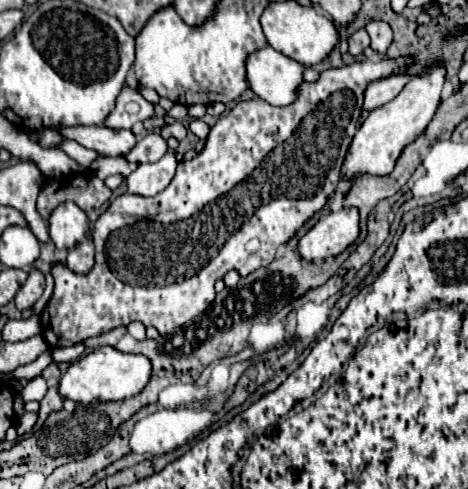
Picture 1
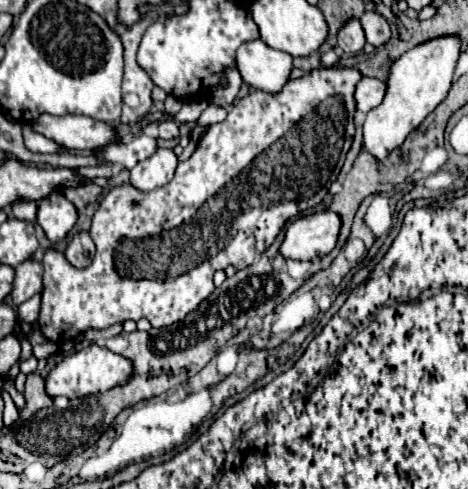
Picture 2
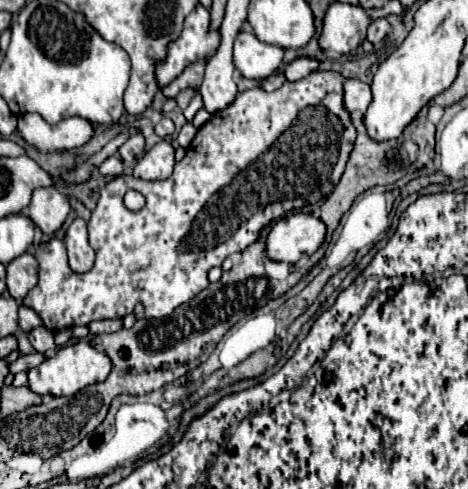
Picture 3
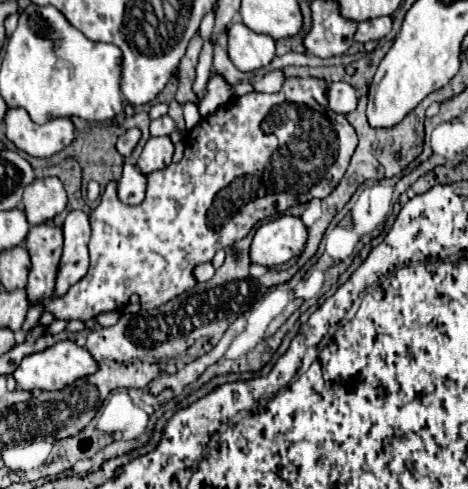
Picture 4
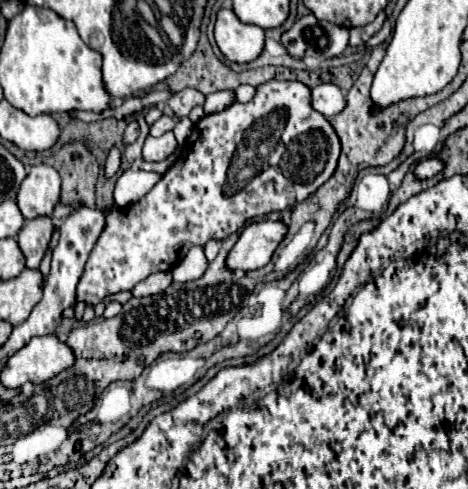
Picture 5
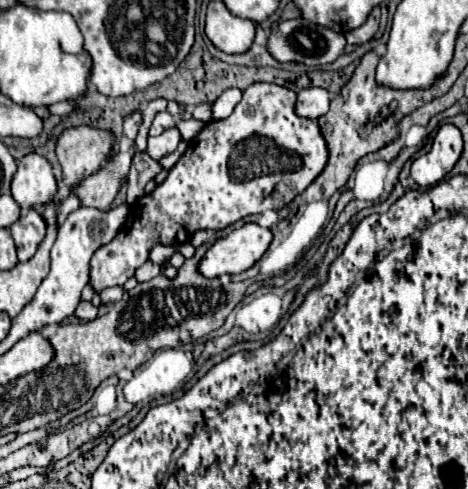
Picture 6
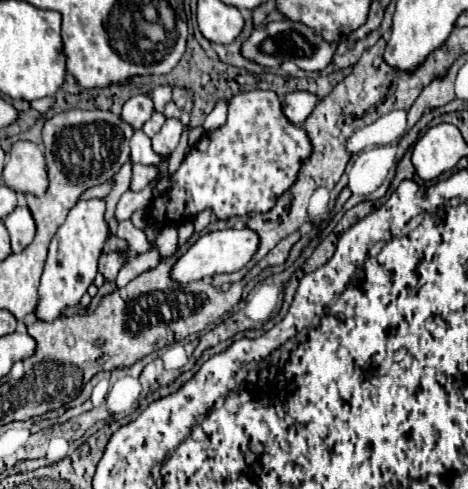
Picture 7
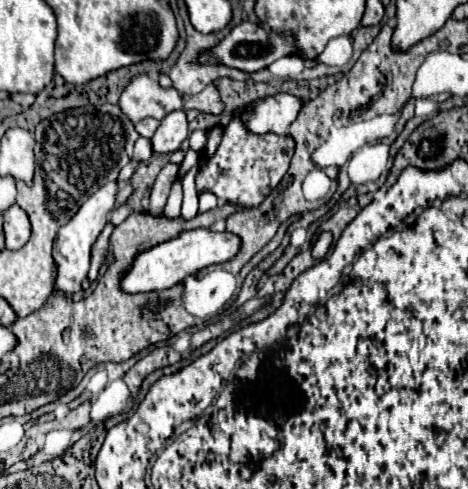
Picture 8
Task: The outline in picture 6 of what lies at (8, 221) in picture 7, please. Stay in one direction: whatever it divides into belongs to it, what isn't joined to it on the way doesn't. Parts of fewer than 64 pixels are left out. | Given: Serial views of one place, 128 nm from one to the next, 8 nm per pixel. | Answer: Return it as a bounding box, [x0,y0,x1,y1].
[10,208,46,262]

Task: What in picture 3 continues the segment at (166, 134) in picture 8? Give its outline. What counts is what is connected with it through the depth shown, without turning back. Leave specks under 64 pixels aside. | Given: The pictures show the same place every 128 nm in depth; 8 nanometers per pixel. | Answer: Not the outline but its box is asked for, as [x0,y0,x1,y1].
[134,140,174,180]

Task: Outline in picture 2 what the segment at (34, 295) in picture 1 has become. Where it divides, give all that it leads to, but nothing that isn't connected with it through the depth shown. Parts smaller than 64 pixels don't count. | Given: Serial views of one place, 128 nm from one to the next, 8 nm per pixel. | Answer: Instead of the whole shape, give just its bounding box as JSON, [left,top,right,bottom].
[12,258,42,304]

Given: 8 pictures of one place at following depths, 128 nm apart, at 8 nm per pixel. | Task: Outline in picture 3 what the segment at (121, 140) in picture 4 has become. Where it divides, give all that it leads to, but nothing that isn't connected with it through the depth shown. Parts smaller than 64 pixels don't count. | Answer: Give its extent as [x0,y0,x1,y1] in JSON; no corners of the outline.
[120,132,144,164]

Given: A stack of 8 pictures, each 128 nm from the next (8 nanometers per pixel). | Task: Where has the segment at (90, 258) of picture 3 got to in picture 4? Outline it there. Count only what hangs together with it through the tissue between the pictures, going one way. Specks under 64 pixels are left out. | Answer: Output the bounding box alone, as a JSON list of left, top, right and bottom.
[54,210,90,296]

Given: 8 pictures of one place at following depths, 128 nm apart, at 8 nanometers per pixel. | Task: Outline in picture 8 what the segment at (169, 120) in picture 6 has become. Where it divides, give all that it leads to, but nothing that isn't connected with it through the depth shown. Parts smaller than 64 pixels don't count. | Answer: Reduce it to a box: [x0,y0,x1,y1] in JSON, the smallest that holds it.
[134,118,160,138]

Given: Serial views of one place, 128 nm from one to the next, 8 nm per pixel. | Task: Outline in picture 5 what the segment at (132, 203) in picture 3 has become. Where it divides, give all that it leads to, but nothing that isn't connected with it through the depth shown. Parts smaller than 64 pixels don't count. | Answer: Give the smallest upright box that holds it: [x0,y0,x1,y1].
[114,168,162,208]

